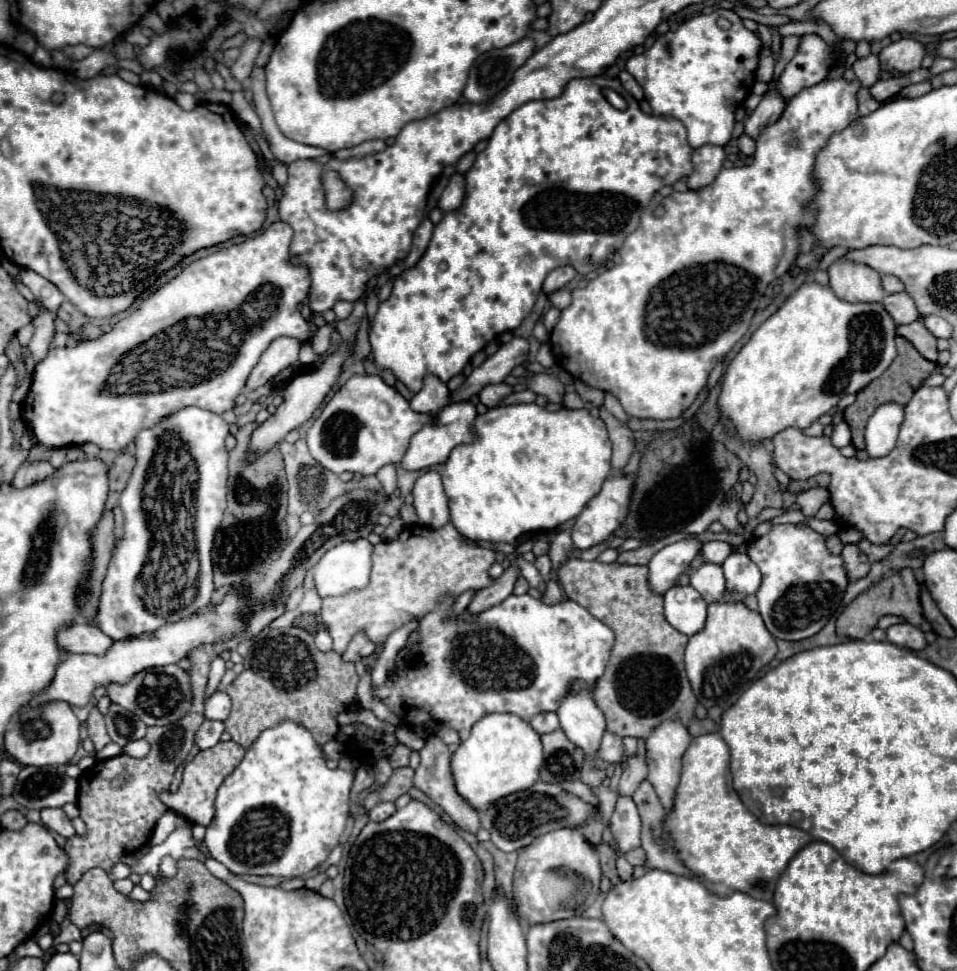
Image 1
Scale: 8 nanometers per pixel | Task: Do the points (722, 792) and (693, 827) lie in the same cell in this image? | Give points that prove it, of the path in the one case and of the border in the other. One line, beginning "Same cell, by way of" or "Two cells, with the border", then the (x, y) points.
Same cell, by way of (692, 824)

